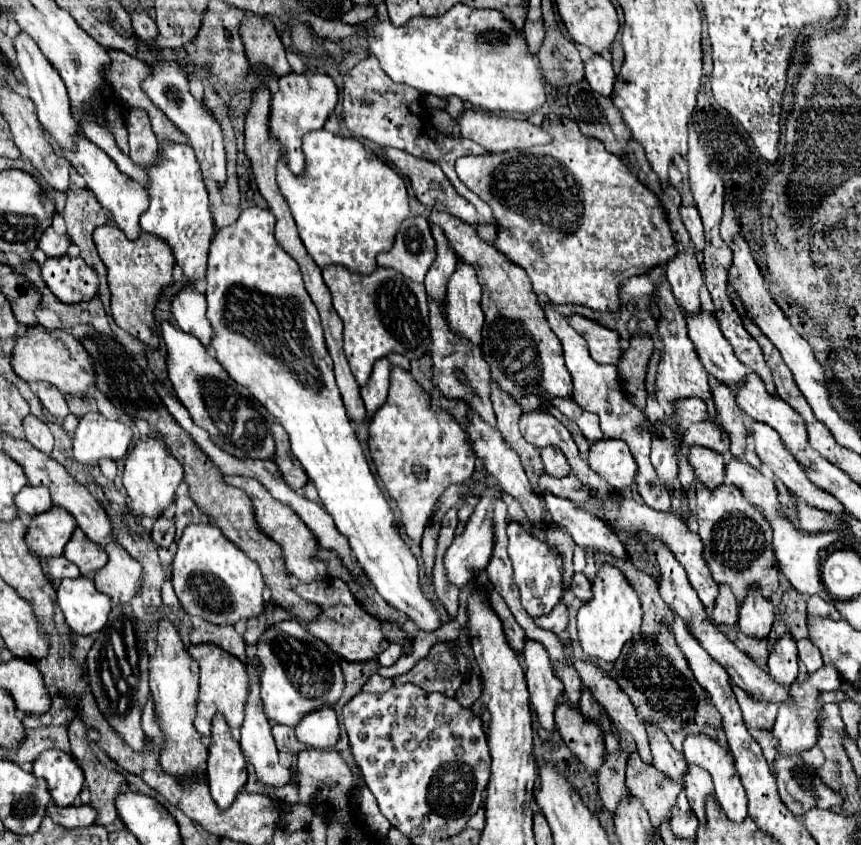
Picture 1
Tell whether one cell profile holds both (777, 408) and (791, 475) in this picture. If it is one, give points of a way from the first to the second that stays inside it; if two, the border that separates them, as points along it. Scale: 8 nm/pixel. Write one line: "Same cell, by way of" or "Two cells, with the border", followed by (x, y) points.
Two cells, with the border (752, 421), (763, 422), (774, 428), (784, 441), (785, 447), (788, 447), (788, 450), (805, 469)

